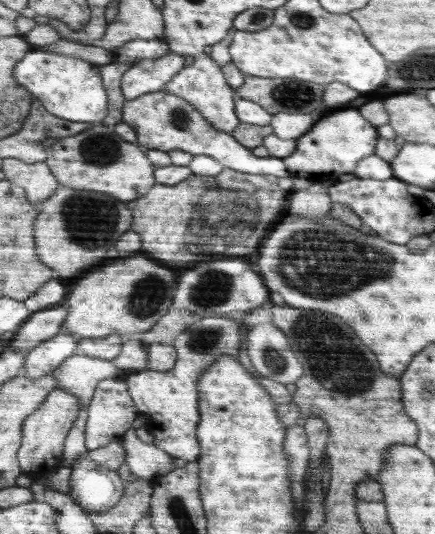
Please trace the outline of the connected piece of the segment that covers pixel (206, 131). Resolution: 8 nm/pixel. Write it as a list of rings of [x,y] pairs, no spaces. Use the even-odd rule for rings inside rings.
[[[165,90],[145,93],[144,96],[126,101],[122,109],[122,122],[135,130],[136,143],[145,150],[157,149],[167,153],[177,150],[187,151],[192,156],[209,155],[225,168],[237,169],[241,173],[277,177],[289,175],[279,157],[255,157],[248,147],[243,147],[231,134],[215,129],[190,101],[173,93],[165,93]]]

